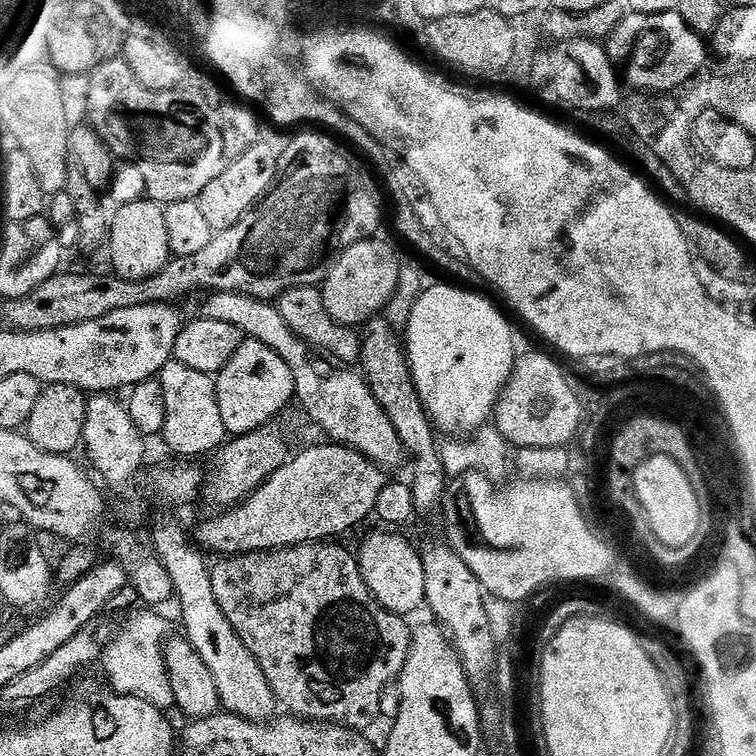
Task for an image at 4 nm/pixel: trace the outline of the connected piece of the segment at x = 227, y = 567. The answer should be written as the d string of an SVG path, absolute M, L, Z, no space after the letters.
M317 542L315 544L293 544L291 546L285 546L282 548L277 548L270 552L250 552L247 554L241 554L239 556L234 556L231 558L224 558L219 561L220 565L215 565L212 568L212 581L214 582L214 596L216 601L218 602L218 606L222 606L222 612L226 614L226 618L230 622L230 626L234 626L234 630L238 630L238 638L242 638L242 642L246 642L246 646L250 650L250 654L254 654L260 659L260 665L262 666L262 670L266 674L266 678L268 681L272 683L272 688L276 692L277 701L281 705L284 704L289 708L291 715L296 718L303 718L306 720L315 720L317 722L327 722L330 724L340 724L343 728L350 728L353 730L368 730L364 728L368 728L372 723L376 720L376 715L380 712L380 699L384 696L384 691L388 688L388 683L395 681L397 677L399 677L400 673L404 670L404 664L408 661L408 655L410 654L410 650L412 649L412 637L414 635L413 629L410 627L408 629L409 621L405 619L403 616L397 616L395 612L387 612L384 607L380 605L379 602L376 601L376 598L372 591L370 590L370 586L364 581L364 575L360 572L360 561L357 559L355 555L352 556L347 552L346 549L340 545L340 542Z

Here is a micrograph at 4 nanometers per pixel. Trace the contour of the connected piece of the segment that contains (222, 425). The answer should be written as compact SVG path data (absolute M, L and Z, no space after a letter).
M175 359L160 371L158 379L166 394L168 418L162 440L168 443L169 450L180 456L204 456L207 452L215 453L223 448L230 433L226 422L222 420L222 406L216 393L215 379Z

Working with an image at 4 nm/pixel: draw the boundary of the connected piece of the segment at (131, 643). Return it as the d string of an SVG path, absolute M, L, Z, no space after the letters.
M144 608L144 611L134 615L128 622L121 627L117 640L109 647L105 657L107 672L110 674L111 689L122 697L131 700L149 701L156 708L161 710L173 709L176 705L176 698L172 683L169 680L168 667L165 666L164 645L175 632L177 631L177 623L175 624L164 615L158 613L161 611Z

